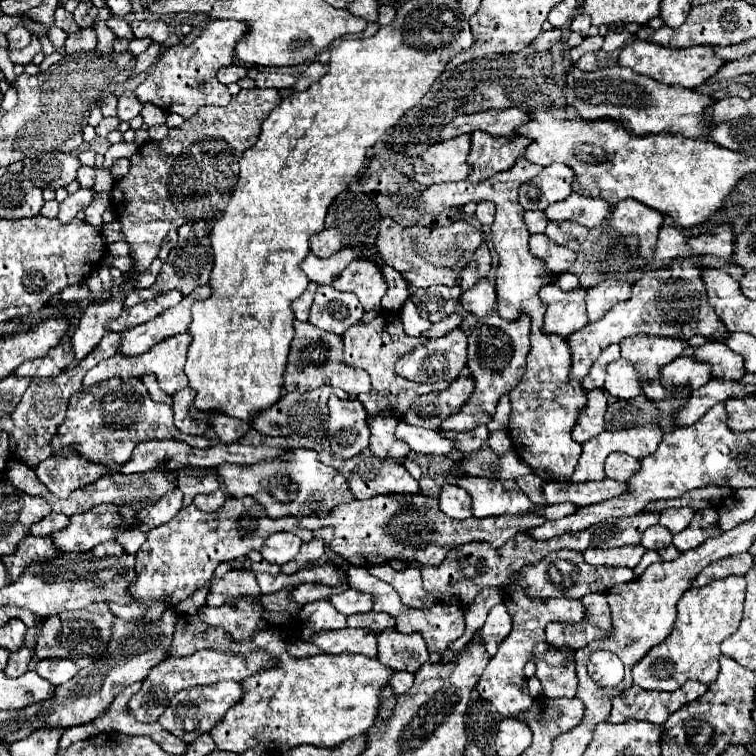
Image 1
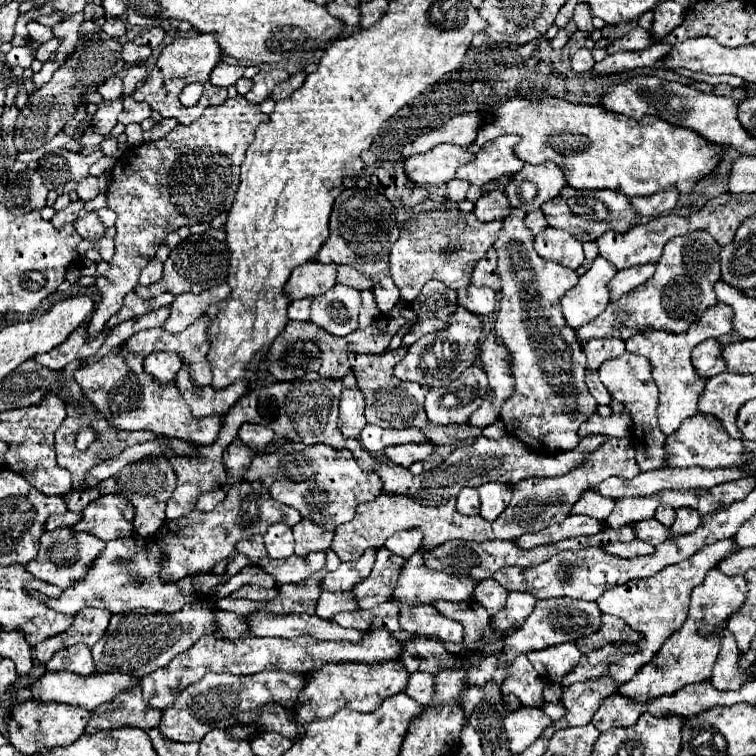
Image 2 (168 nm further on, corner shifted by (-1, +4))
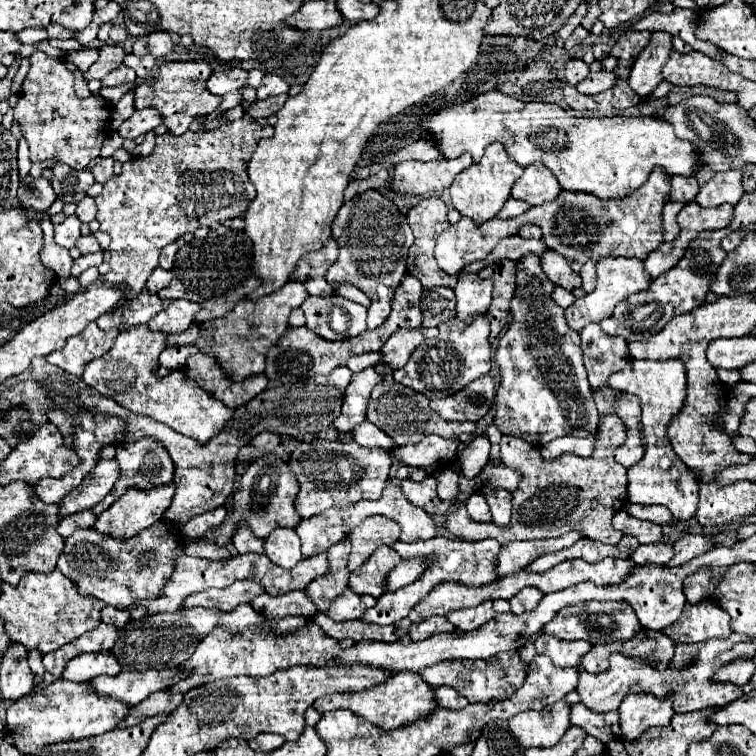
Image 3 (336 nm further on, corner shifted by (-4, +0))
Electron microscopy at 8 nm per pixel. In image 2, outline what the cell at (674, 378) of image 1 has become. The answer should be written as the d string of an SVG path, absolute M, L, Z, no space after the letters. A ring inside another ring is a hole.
M707 339L693 349L693 367L699 371L699 375L713 377L725 371L721 349L723 349L723 343L719 339Z

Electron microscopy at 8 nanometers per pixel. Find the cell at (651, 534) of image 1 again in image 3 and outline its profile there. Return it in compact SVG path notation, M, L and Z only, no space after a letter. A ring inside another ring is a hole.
M618 511L612 517L612 525L614 525L614 529L622 531L624 535L636 537L640 543L658 543L658 541L662 541L662 527L658 527L650 521L634 519L626 511Z

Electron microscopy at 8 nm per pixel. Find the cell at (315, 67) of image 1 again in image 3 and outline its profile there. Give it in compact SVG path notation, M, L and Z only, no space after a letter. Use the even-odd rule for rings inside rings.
M280 93L280 95L268 97L268 99L264 99L264 101L254 101L246 113L248 113L252 119L276 115L276 113L278 113L278 109L284 105L284 101L286 101L286 99L288 99L288 93Z

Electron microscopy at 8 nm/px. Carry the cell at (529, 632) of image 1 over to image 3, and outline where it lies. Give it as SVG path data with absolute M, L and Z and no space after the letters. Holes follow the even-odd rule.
M582 601L582 603L570 605L570 607L564 607L562 611L558 611L556 617L542 627L542 633L558 637L562 641L582 639L582 641L590 641L592 645L598 645L598 643L610 643L610 641L616 641L616 639L632 637L638 629L642 629L642 625L638 625L638 619L636 619L636 615L634 615L634 611L630 609L628 603Z

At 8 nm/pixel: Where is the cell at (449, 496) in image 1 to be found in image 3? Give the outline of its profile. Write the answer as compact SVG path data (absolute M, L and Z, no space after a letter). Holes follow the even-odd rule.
M480 493L470 495L470 499L466 501L466 507L468 507L468 515L474 521L490 521L490 509L488 509L484 495L480 495Z

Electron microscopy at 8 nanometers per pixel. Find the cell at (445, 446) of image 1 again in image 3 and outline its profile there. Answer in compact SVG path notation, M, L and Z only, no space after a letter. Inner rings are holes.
M364 421L362 425L358 425L358 429L354 429L352 437L362 447L382 447L382 449L394 449L396 447L394 441L370 421Z

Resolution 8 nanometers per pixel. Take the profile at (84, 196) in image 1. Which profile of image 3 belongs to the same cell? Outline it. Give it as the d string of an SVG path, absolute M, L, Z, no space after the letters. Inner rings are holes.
M70 215L70 217L66 217L64 223L54 225L54 241L60 247L72 249L78 237L80 237L80 219L76 215Z

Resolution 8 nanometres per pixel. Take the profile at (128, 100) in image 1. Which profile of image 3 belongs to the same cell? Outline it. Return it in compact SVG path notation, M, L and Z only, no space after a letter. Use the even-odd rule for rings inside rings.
M142 109L142 111L134 111L130 119L126 119L120 127L118 127L118 135L120 137L130 137L136 139L138 135L144 135L148 131L152 131L154 127L158 127L162 123L162 115L156 109Z

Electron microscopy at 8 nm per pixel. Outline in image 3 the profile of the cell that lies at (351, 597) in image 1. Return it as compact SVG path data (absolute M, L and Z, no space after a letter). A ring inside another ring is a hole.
M402 559L388 575L386 575L386 593L388 591L396 591L400 587L406 587L410 583L414 583L420 573L426 569L426 563L420 559Z

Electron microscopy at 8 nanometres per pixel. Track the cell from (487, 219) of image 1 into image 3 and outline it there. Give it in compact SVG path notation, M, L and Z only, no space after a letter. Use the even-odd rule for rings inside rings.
M510 197L496 217L498 217L498 219L512 219L512 217L522 215L528 207L530 207L530 205L526 205L524 201L518 201L518 199L512 199L512 197Z

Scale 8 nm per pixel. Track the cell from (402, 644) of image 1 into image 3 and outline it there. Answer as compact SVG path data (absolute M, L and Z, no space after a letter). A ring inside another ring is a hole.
M510 651L510 653L498 653L488 661L480 661L480 659L446 659L440 661L436 665L424 667L420 671L420 677L432 685L448 685L454 687L456 691L460 691L462 695L466 695L466 699L470 703L486 703L488 699L506 699L510 697L516 689L522 687L524 679L526 679L526 665L520 661L518 651Z

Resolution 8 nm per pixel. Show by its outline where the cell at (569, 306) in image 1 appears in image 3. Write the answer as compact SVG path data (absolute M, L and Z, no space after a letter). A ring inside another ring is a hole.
M604 257L596 265L596 289L592 293L586 293L584 297L576 299L574 305L566 309L566 321L574 331L582 331L590 323L598 323L614 311L614 307L626 299L628 295L648 289L652 277L646 277L646 271L642 269L640 259L626 259L626 257Z

